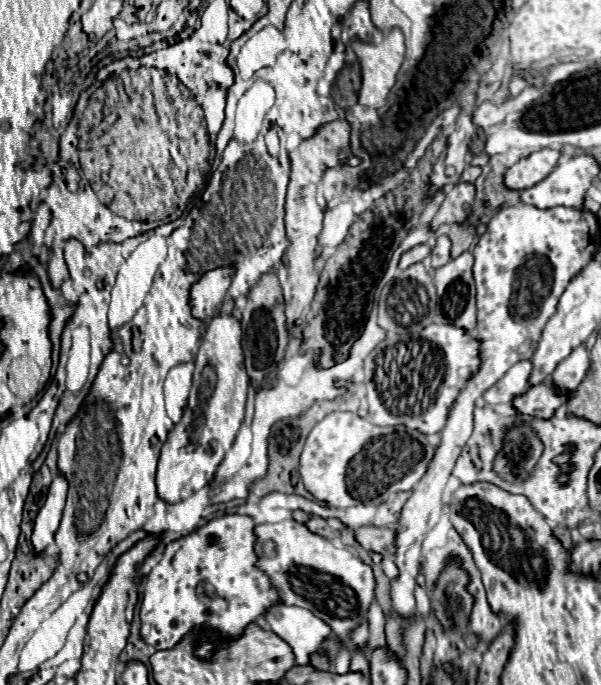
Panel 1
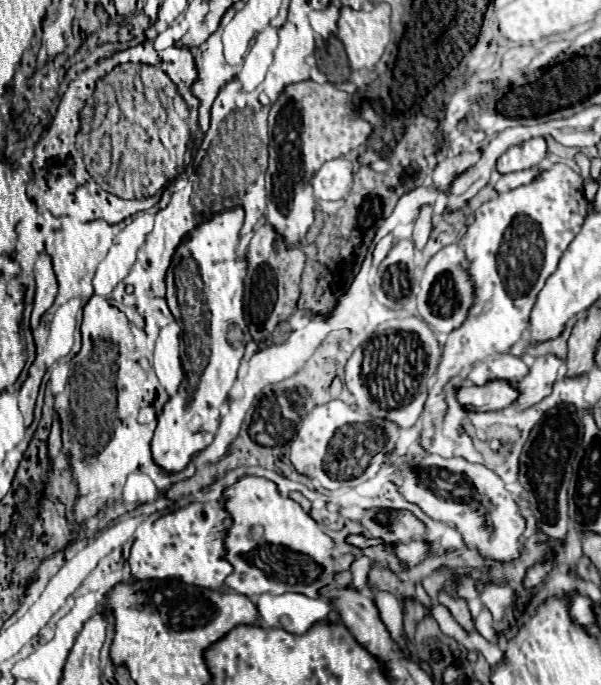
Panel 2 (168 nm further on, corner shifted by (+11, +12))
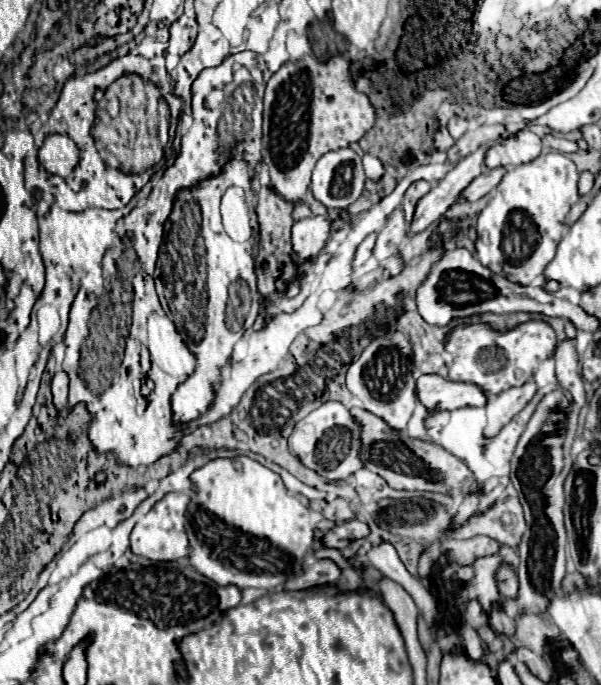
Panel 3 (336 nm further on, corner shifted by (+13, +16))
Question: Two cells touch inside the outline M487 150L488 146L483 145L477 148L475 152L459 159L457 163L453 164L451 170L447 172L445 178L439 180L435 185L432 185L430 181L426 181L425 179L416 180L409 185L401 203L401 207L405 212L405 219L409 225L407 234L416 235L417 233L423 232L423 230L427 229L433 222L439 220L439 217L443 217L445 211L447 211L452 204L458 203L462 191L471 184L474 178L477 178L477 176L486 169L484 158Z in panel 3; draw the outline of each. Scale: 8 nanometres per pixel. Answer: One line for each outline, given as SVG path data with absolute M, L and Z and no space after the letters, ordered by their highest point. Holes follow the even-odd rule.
M483 145L475 152L459 159L445 178L432 185L431 191L418 200L413 218L408 223L407 234L416 235L423 232L433 222L439 220L439 217L443 217L452 204L458 203L462 191L486 169L484 158L487 150L488 146Z
M425 179L416 180L409 185L402 198L401 207L404 210L407 223L411 222L418 200L431 191L432 183Z

